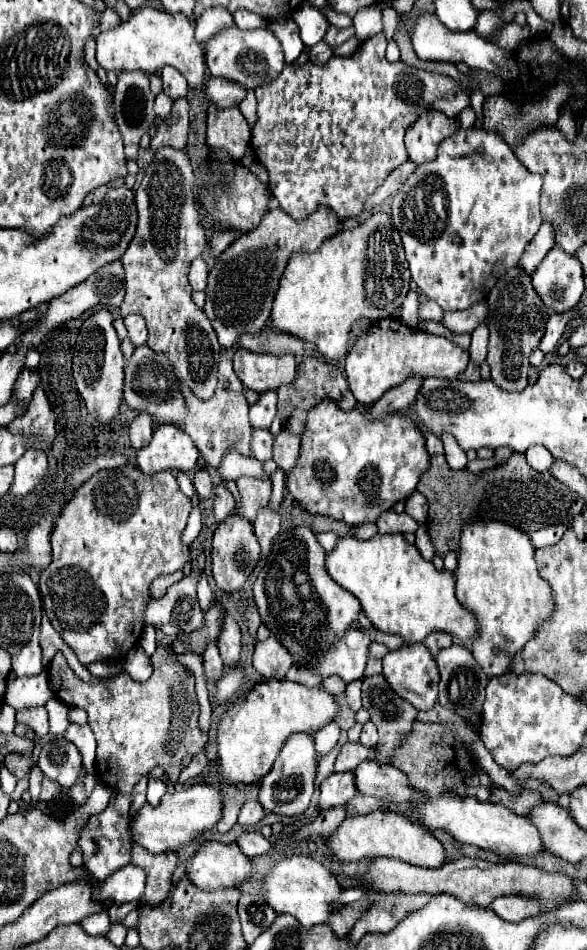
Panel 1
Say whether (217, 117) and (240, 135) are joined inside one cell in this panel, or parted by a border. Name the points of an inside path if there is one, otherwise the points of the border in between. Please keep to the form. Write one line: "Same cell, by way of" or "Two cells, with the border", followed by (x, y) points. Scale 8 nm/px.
Same cell, by way of (229, 124)

